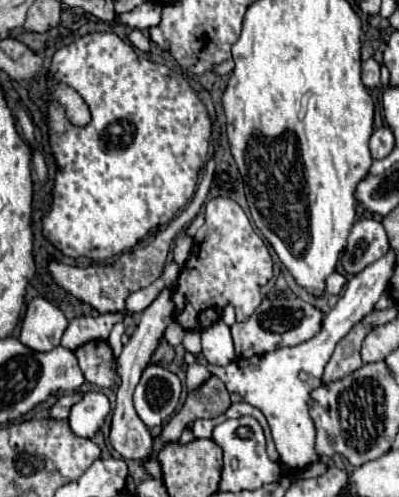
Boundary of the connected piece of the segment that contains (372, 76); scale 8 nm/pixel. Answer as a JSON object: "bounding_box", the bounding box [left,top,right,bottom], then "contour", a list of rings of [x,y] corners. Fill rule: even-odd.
{"bounding_box":[362,59,380,89],"contour":[[[374,59],[362,63],[362,83],[366,89],[380,87],[380,65]]]}

